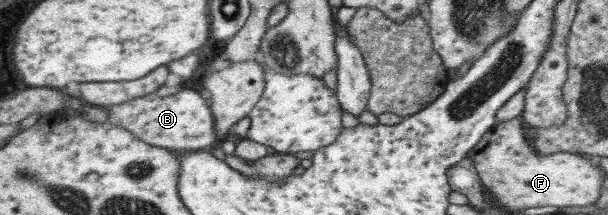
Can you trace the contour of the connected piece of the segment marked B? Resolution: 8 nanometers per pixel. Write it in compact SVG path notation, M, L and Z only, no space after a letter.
M184 89L167 97L158 97L154 92L142 98L103 108L109 123L131 131L146 143L169 148L176 154L220 144L210 100L193 89Z

